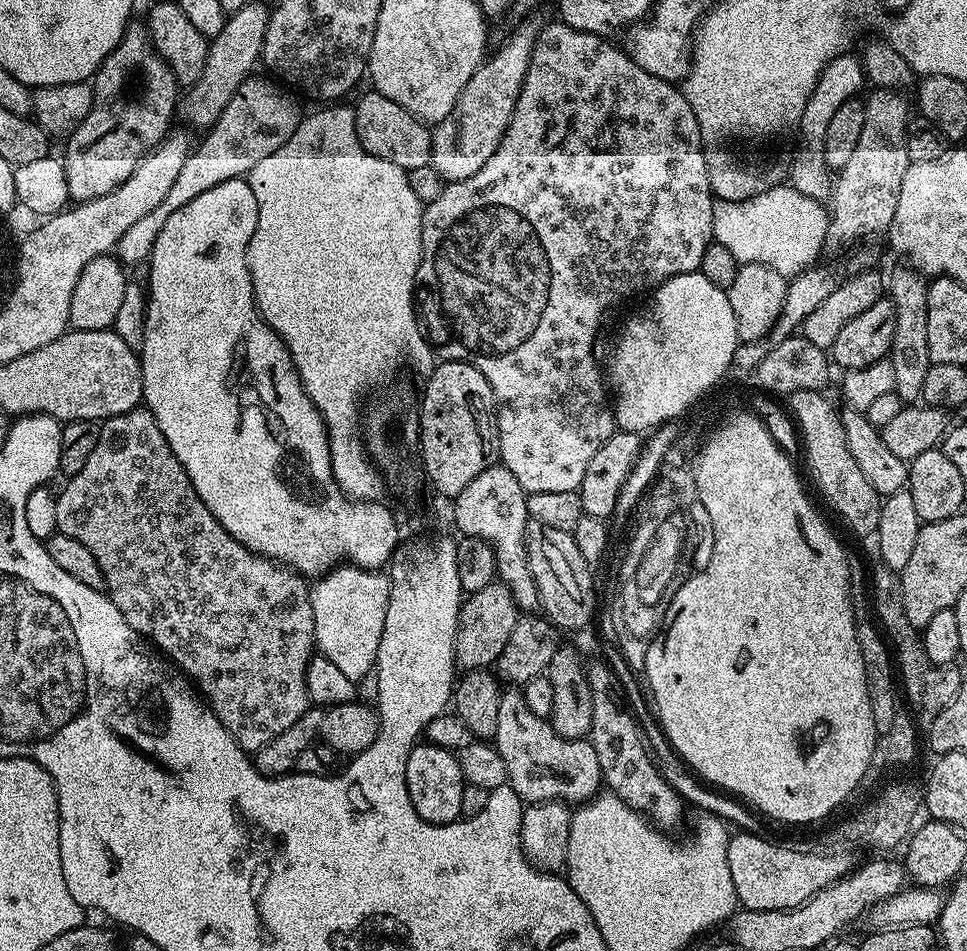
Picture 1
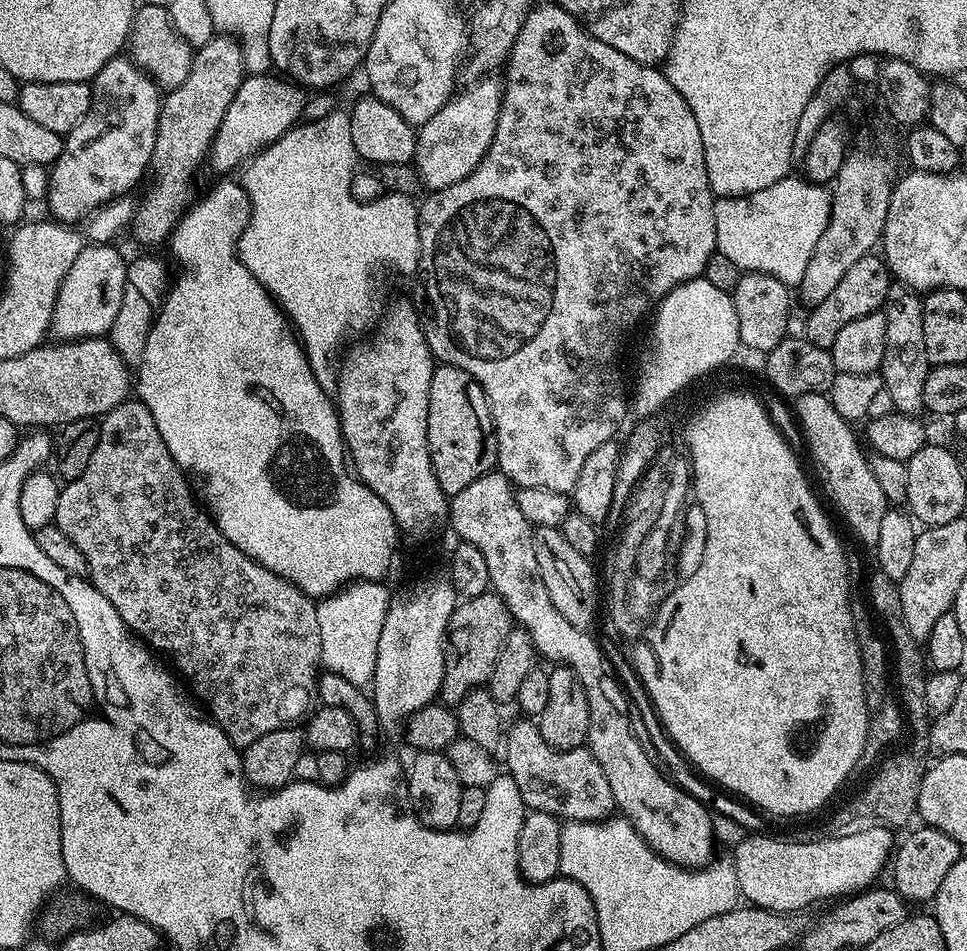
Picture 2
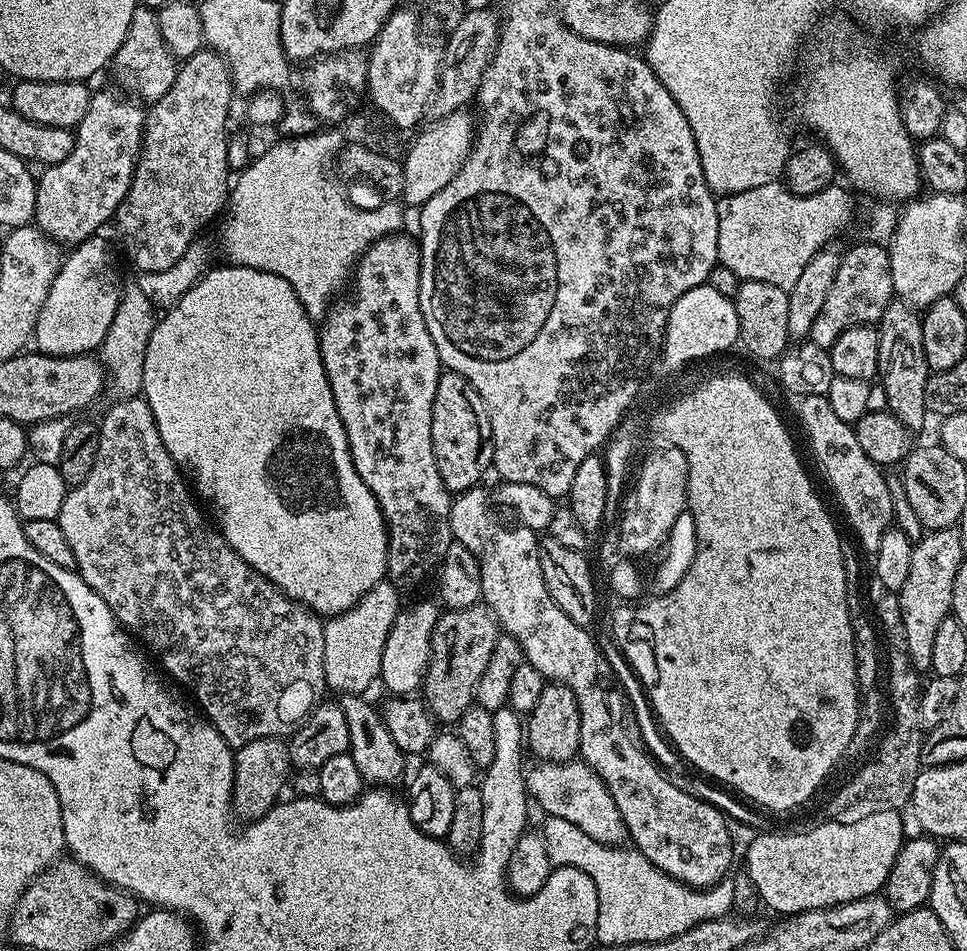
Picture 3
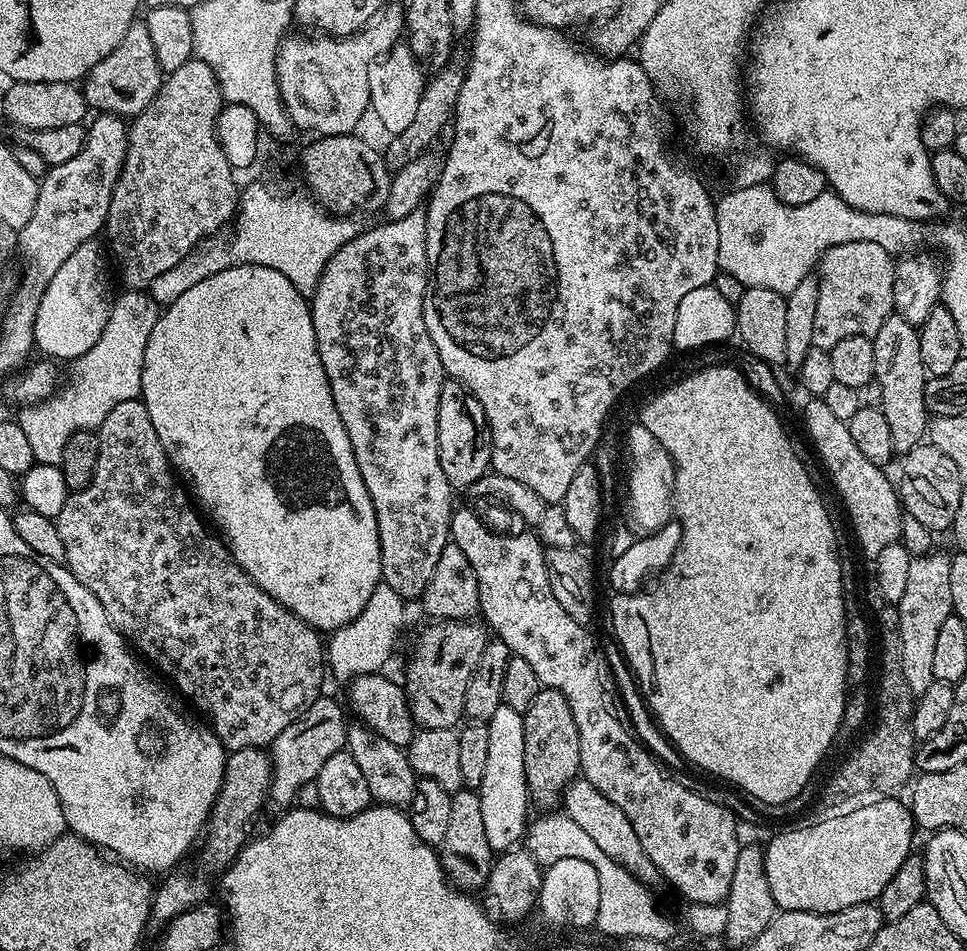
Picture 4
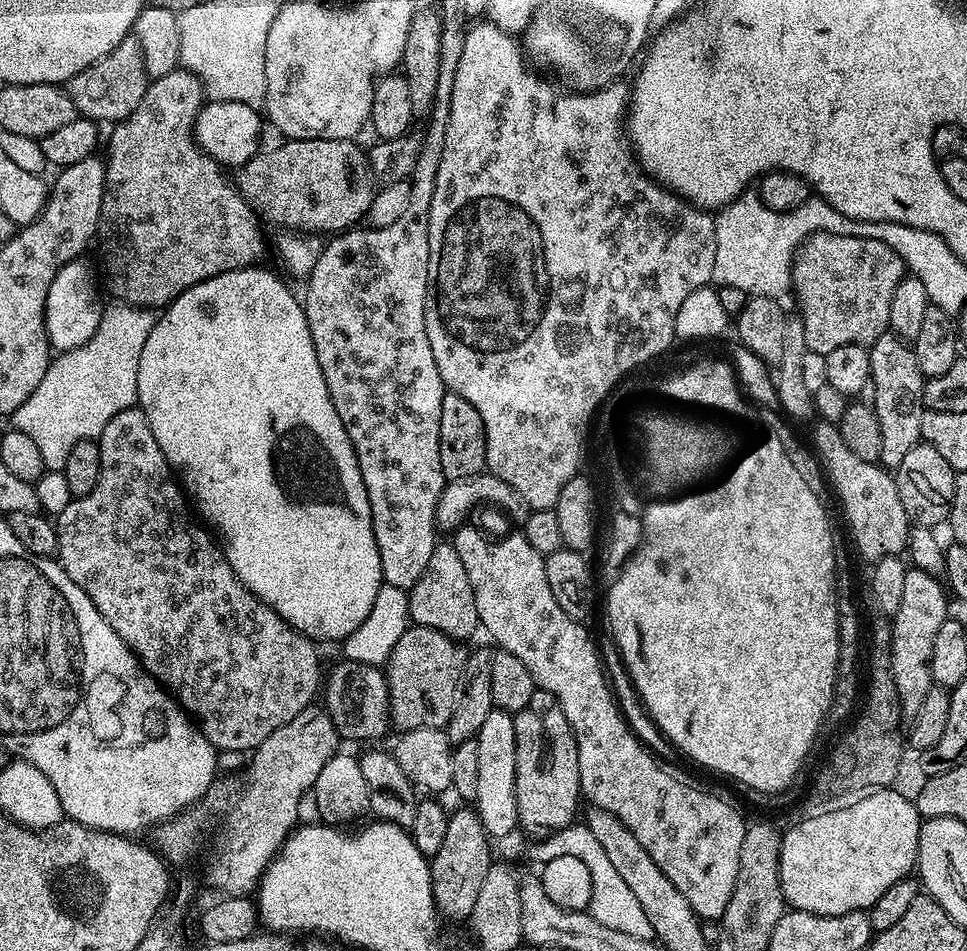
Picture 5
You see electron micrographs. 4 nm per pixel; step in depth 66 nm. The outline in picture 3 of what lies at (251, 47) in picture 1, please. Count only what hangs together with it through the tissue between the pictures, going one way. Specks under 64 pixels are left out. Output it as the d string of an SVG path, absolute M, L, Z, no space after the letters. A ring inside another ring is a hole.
M201 50L195 52L189 60L183 61L176 69L176 77L174 78L174 86L170 86L170 90L166 90L166 94L162 94L162 98L158 98L155 104L147 109L144 118L144 141L140 147L140 157L136 160L136 169L132 175L130 182L130 190L126 194L126 198L118 206L114 217L114 225L120 231L120 240L124 243L124 252L132 259L132 264L136 270L140 272L153 272L154 270L166 270L166 266L174 266L174 262L178 262L178 258L182 258L182 254L186 254L186 250L197 239L196 231L210 223L216 215L221 215L230 199L230 167L228 165L228 144L229 137L224 137L224 131L228 128L228 107L232 104L232 96L234 97L234 89L232 87L232 72L228 68L224 57L211 50Z

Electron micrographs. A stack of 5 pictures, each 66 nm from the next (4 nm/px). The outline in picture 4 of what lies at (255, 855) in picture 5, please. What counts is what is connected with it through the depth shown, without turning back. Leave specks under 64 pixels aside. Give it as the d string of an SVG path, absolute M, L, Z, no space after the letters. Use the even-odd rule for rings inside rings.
M321 694L308 709L300 715L278 738L270 745L272 760L272 786L270 800L273 804L288 806L296 800L298 790L302 786L313 783L323 765L334 754L345 750L348 743L349 721L344 720L344 712L336 700L331 700L328 694Z

